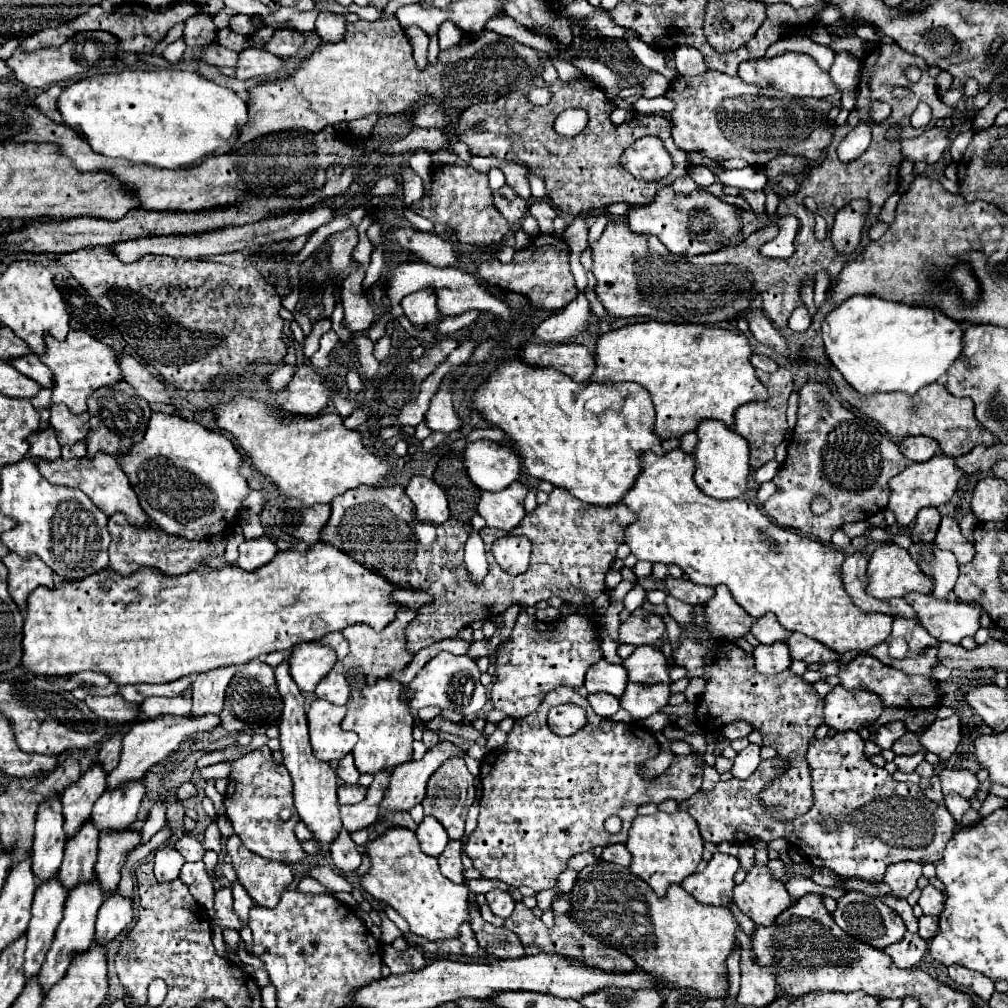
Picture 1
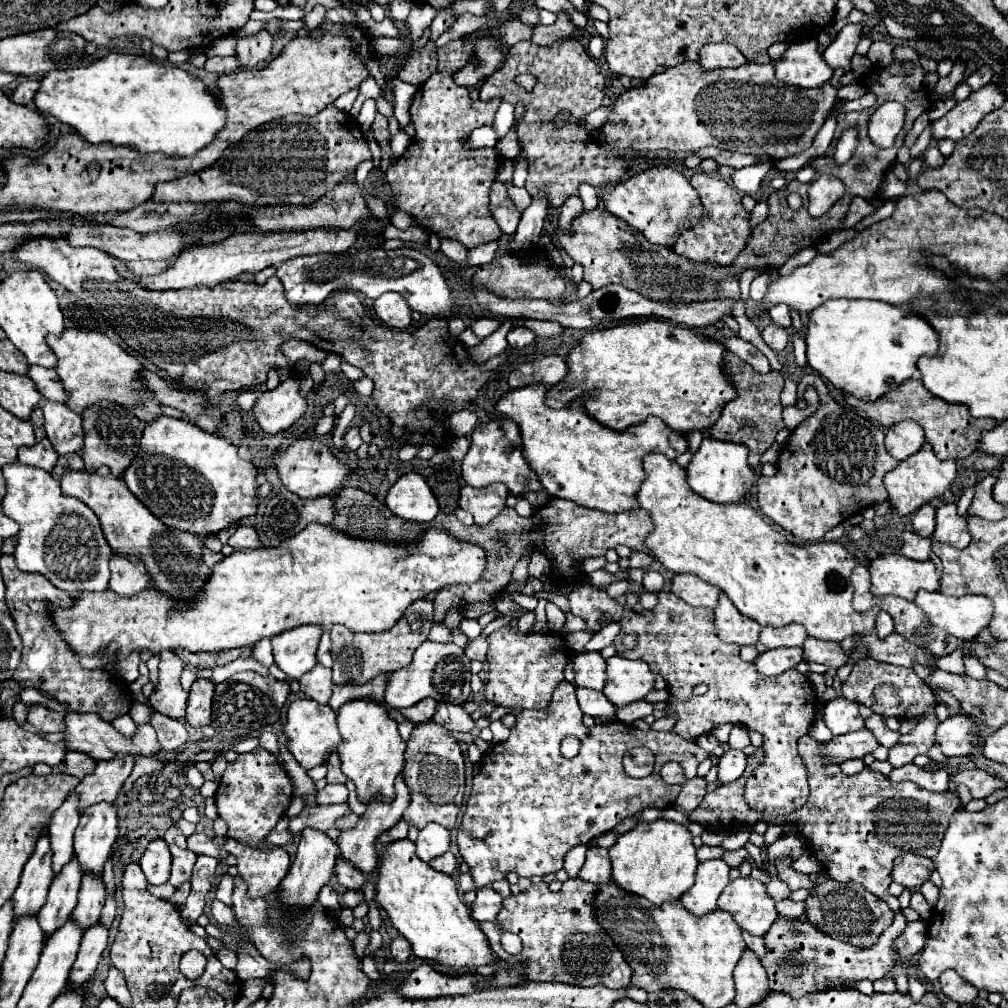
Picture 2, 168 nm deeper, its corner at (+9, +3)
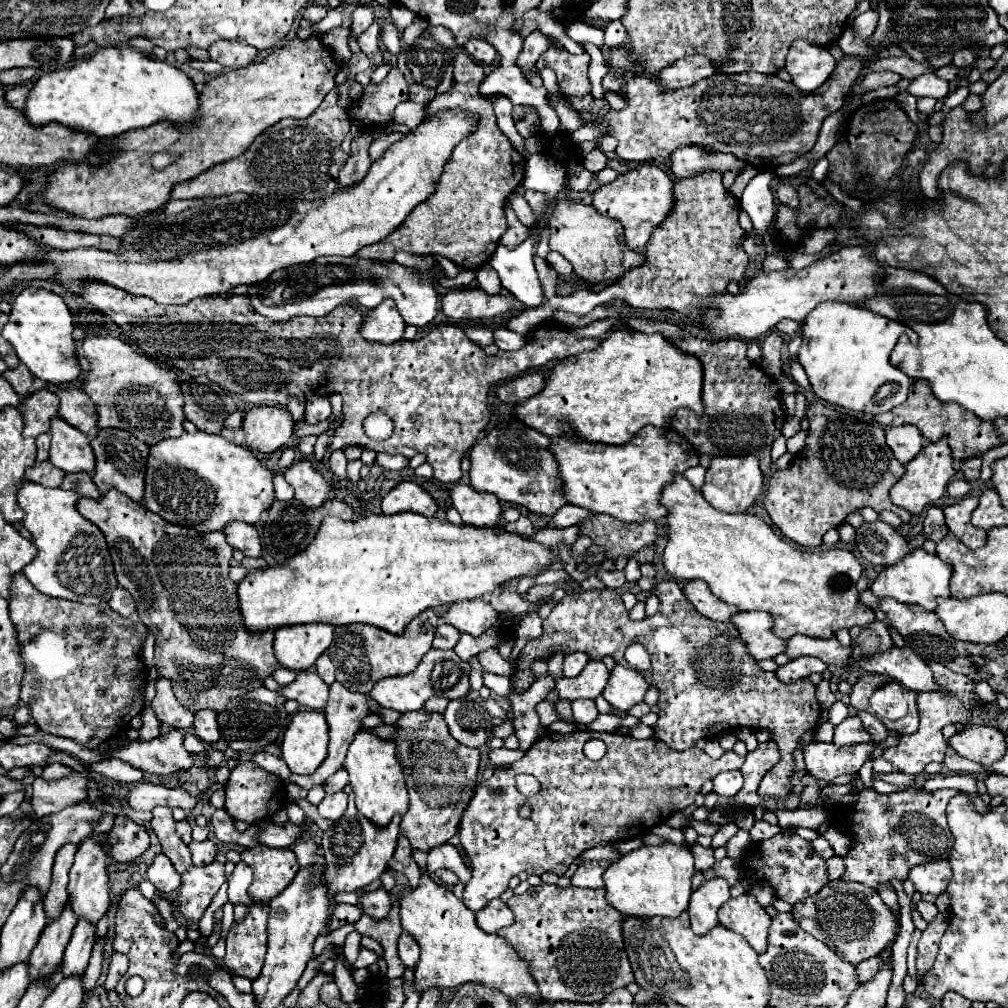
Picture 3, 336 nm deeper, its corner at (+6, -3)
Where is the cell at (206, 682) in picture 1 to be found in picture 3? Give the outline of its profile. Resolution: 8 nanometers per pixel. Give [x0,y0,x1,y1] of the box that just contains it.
[192,710,220,744]

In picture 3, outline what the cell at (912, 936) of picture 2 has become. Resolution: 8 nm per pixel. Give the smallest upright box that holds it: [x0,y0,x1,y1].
[856,956,884,982]

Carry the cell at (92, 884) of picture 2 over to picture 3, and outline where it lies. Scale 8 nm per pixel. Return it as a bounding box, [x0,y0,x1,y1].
[64,918,96,976]

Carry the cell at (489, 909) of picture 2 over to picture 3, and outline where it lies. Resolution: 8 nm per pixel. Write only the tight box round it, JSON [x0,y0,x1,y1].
[476,900,514,932]

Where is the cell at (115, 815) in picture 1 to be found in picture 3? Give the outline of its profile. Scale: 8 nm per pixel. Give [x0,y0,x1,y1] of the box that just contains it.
[68,838,110,922]

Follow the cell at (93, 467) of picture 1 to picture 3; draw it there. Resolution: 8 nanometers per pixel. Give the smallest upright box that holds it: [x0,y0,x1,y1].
[76,488,278,712]

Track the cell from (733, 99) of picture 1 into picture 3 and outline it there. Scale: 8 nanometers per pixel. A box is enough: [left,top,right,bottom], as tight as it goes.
[572,56,862,172]

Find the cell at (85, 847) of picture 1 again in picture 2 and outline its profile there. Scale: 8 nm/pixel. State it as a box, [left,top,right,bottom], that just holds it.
[37,858,83,938]

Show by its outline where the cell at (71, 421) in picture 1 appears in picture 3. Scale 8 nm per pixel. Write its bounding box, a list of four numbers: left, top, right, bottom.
[50,416,94,472]

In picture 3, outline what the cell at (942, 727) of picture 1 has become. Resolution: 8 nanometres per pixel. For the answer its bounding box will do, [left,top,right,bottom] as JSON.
[948,726,1004,766]

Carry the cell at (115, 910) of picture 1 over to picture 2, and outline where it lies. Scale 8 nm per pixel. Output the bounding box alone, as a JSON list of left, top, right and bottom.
[65,924,109,990]

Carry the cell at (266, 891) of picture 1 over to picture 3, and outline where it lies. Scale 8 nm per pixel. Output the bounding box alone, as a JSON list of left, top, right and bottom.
[242,848,300,902]

